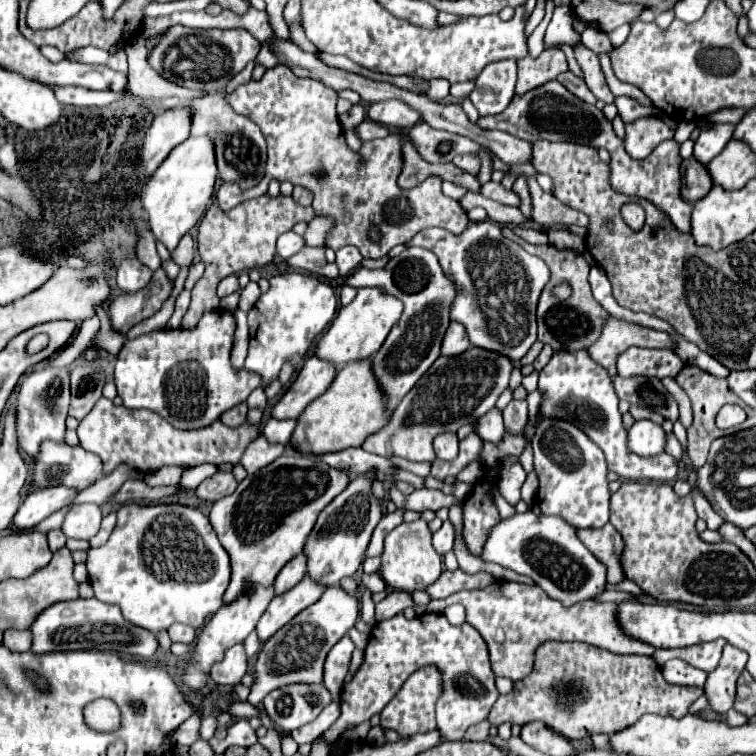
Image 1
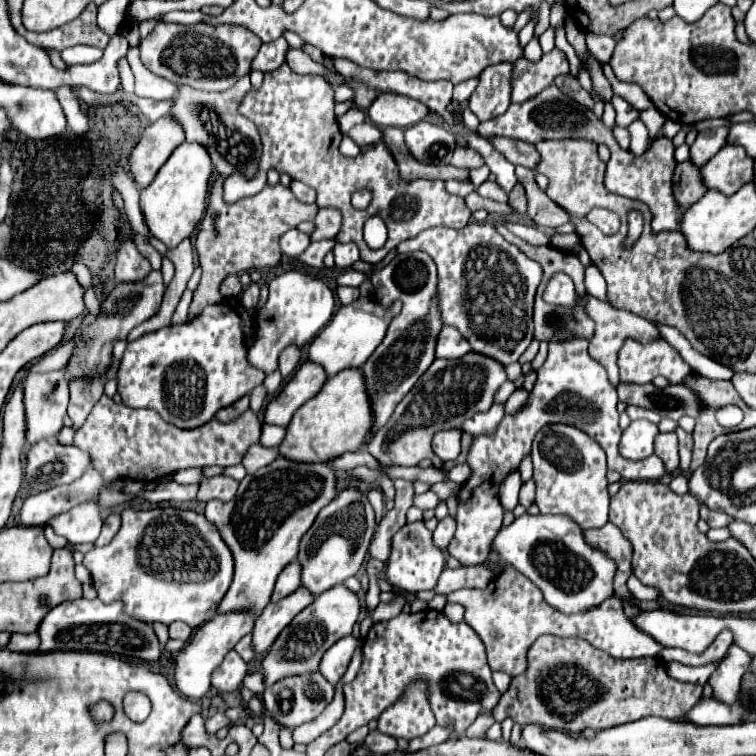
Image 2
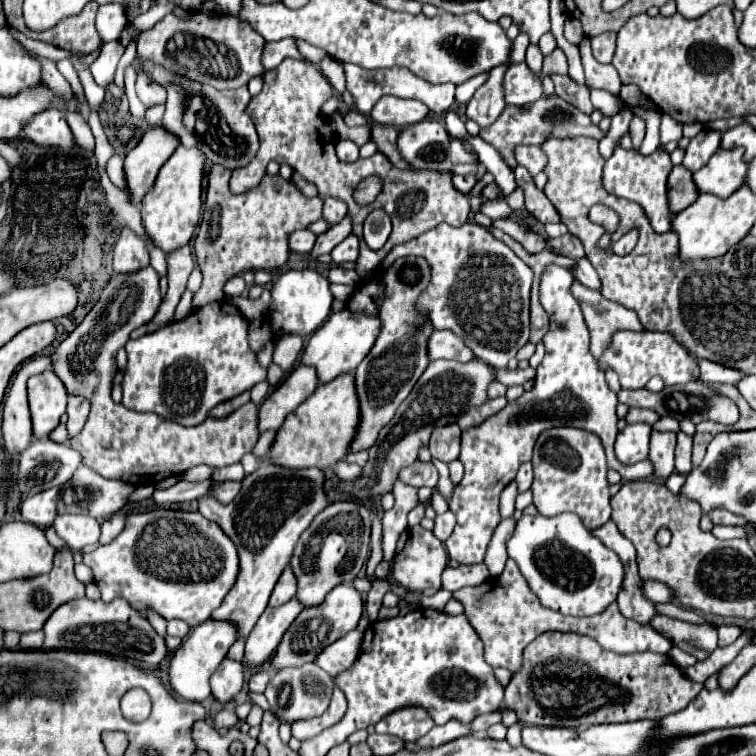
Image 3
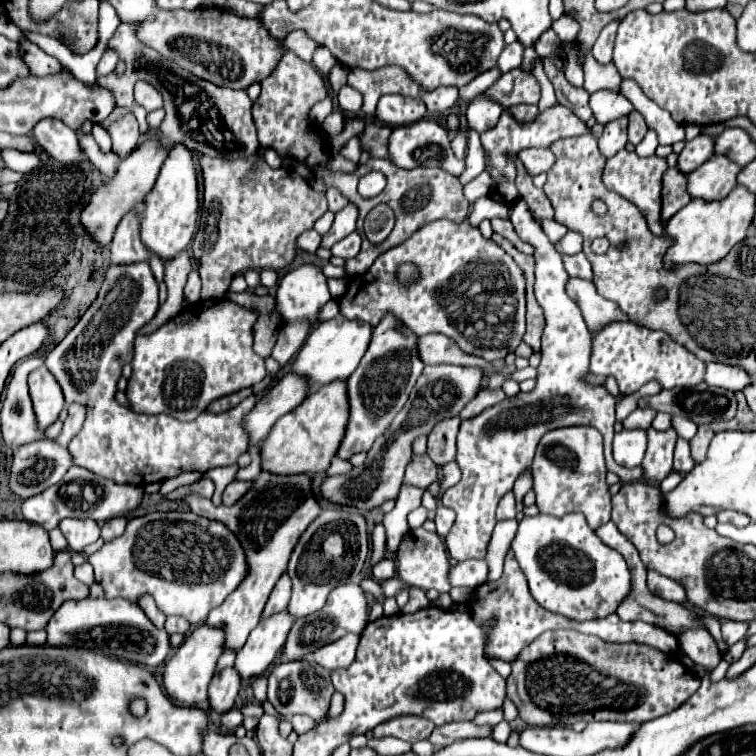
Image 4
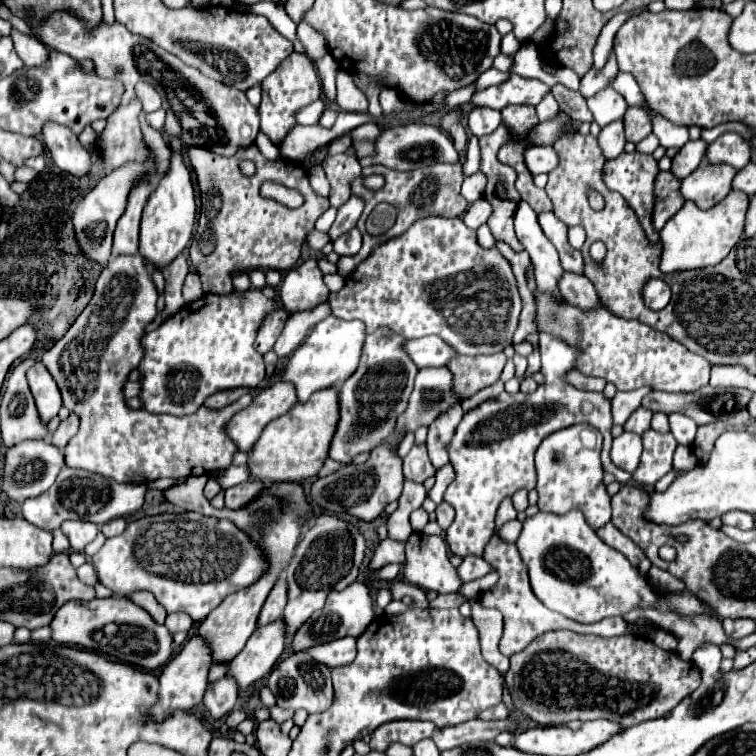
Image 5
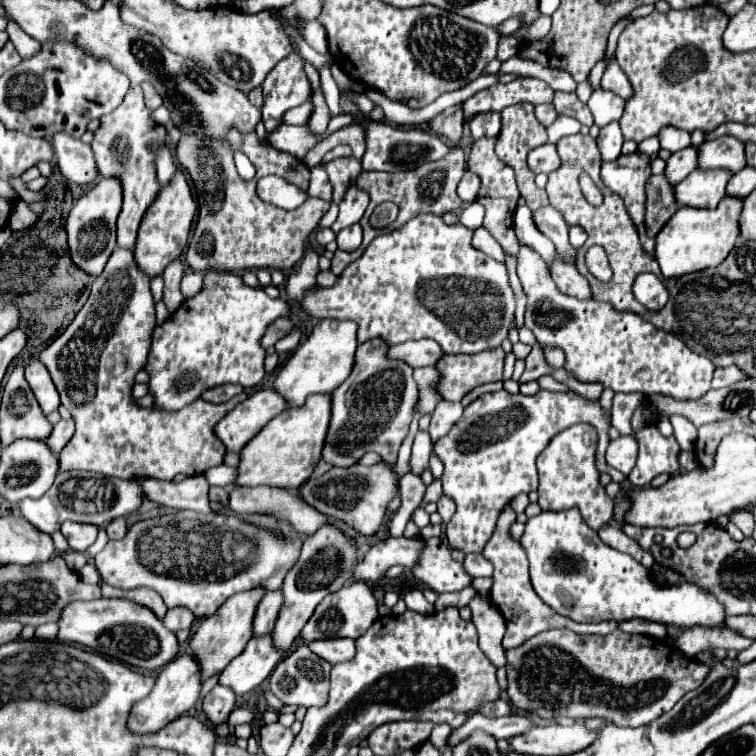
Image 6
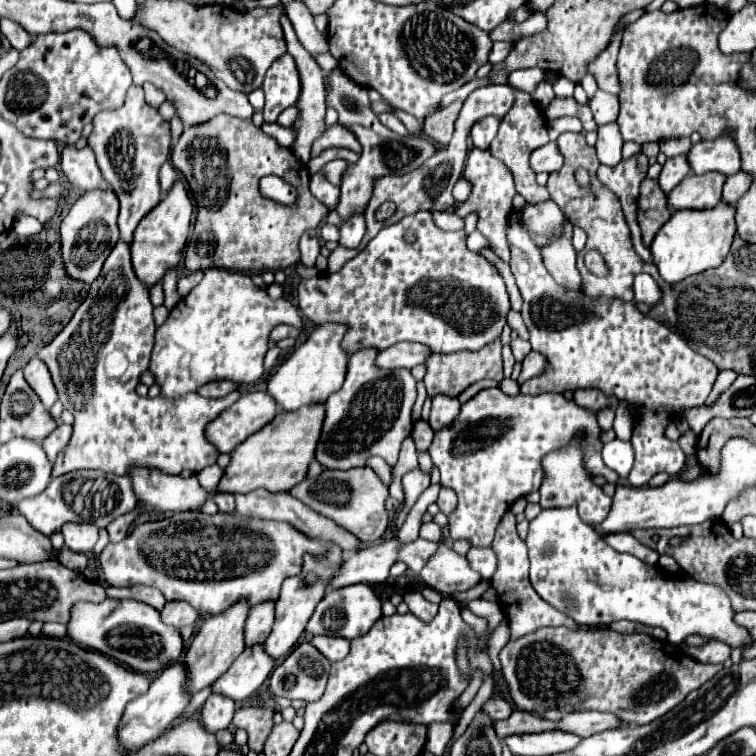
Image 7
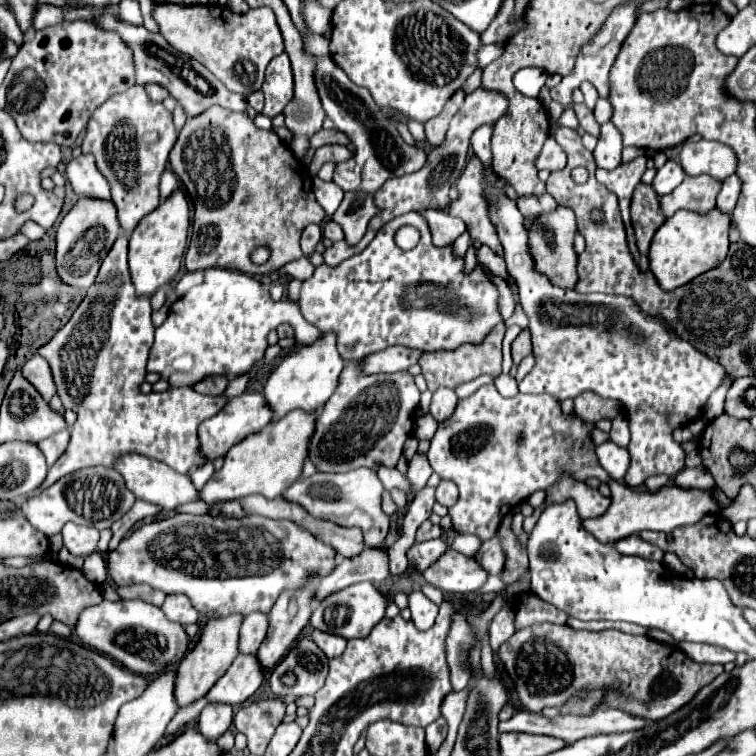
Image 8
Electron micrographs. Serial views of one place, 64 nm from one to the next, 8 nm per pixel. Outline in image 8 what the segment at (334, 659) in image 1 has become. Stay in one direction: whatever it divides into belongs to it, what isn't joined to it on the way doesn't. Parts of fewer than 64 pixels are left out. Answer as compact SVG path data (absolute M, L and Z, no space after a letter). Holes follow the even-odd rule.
M312 632L310 634L312 640L316 642L316 646L328 656L328 658L338 658L344 654L346 650L346 640L340 638L340 636L332 636L332 634L326 634L326 632Z

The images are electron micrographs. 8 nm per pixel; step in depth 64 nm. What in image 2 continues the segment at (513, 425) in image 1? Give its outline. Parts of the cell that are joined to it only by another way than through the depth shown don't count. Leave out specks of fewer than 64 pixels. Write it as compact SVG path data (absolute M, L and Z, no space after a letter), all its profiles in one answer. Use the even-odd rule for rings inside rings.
M518 388L518 390L508 398L508 402L506 402L506 406L504 406L504 412L506 412L508 416L518 414L518 412L522 410L522 406L526 404L526 400L528 400L528 392L526 392L524 388Z

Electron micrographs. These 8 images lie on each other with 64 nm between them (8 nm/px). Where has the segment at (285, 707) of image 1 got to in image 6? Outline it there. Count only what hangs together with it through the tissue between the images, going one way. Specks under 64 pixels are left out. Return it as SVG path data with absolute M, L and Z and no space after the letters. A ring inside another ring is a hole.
M298 646L292 654L288 654L270 674L268 678L270 690L286 704L286 706L324 706L330 694L330 664L320 660L310 652L308 646Z

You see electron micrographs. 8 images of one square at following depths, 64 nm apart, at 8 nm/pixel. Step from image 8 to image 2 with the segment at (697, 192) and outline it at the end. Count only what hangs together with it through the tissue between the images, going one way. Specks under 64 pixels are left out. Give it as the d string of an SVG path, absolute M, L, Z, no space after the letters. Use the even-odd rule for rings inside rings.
M726 144L700 172L708 188L718 188L722 194L734 194L754 178L754 158L738 144Z

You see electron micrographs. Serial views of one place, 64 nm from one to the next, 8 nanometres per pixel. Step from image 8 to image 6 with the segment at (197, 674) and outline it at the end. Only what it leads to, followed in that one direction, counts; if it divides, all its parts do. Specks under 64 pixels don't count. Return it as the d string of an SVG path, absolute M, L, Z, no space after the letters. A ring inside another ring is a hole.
M264 586L234 594L212 616L208 616L206 620L200 622L196 634L190 640L190 648L192 648L194 656L198 656L198 662L202 666L202 680L224 670L230 664L230 660L236 658L246 648L246 642L252 638L252 620L254 620L256 608L258 608L260 600L264 598L264 594L266 594Z

